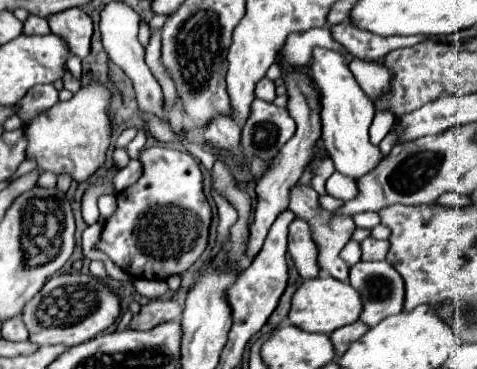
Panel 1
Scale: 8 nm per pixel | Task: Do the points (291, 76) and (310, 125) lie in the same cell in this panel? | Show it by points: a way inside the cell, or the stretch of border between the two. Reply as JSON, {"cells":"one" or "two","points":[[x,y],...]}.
{"cells":"one","points":[[309,125]]}

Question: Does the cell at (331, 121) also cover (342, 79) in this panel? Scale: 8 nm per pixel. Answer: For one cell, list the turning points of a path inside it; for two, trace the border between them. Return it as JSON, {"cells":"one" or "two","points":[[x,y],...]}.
{"cells":"one","points":[[334,100]]}

